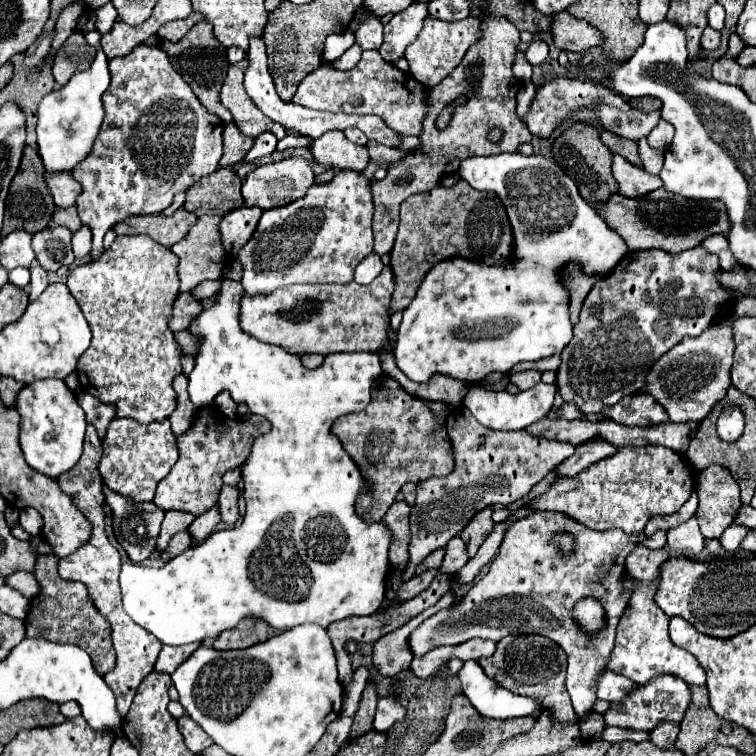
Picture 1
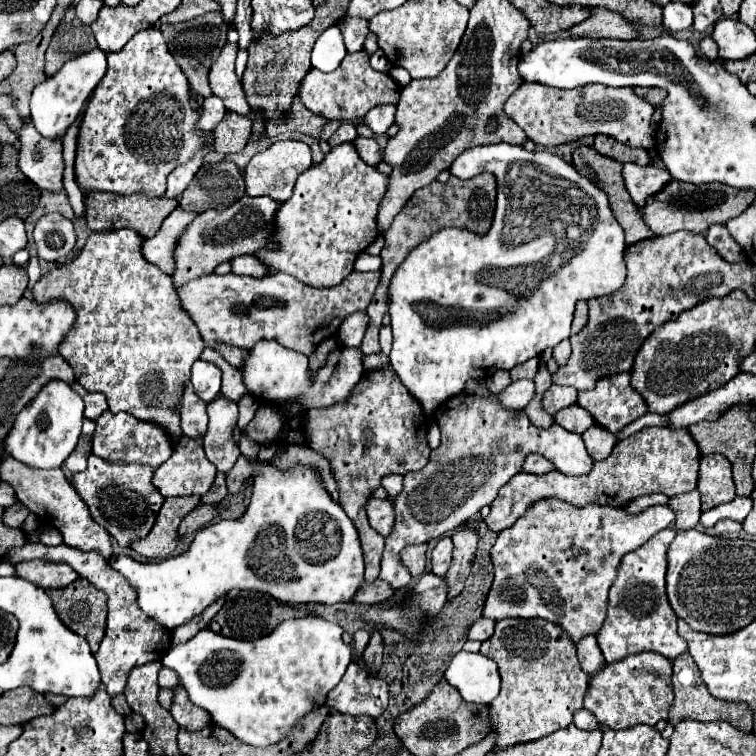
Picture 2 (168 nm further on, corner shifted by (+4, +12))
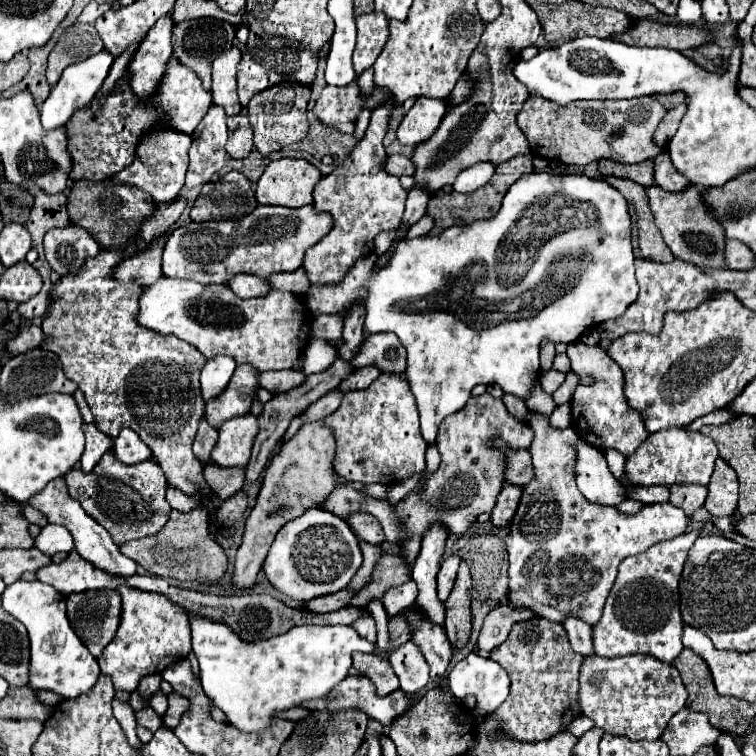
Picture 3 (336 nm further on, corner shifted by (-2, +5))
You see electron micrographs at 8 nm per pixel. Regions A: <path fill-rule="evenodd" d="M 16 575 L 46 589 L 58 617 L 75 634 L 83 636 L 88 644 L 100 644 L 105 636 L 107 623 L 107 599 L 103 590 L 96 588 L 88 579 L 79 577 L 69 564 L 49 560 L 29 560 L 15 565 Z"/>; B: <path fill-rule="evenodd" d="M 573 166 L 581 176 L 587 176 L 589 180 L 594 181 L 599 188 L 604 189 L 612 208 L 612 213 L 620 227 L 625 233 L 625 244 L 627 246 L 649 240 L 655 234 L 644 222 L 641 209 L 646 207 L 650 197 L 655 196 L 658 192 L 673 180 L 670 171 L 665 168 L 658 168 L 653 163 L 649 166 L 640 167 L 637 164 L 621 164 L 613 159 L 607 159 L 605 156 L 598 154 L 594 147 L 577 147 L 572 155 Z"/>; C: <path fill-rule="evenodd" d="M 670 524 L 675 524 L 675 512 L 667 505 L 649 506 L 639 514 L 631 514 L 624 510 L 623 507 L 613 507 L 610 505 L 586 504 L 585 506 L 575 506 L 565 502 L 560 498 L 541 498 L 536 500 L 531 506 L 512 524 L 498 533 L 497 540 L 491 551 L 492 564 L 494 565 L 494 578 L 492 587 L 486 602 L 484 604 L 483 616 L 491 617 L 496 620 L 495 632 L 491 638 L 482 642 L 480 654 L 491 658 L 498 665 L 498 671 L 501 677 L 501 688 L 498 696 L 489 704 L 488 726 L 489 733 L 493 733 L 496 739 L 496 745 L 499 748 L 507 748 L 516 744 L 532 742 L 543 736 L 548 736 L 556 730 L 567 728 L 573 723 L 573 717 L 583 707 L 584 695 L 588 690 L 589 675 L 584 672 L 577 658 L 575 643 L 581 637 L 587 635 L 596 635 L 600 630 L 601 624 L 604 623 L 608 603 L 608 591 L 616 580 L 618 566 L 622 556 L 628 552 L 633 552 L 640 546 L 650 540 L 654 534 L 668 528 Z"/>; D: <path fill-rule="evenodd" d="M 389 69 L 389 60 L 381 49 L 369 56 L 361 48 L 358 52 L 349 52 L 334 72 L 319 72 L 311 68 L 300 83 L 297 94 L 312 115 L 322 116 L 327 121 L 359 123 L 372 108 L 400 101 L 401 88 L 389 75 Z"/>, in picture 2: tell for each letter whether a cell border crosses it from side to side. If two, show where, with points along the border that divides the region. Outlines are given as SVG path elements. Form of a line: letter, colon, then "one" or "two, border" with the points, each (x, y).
A: two, border (79, 577), (64, 587), (46, 590)
B: two, border (623, 165), (623, 182), (629, 196), (640, 209)
C: two, border (497, 621), (500, 618), (513, 616), (543, 617), (553, 623), (557, 623), (574, 643)
D: two, border (370, 56), (369, 64), (374, 69), (387, 73)

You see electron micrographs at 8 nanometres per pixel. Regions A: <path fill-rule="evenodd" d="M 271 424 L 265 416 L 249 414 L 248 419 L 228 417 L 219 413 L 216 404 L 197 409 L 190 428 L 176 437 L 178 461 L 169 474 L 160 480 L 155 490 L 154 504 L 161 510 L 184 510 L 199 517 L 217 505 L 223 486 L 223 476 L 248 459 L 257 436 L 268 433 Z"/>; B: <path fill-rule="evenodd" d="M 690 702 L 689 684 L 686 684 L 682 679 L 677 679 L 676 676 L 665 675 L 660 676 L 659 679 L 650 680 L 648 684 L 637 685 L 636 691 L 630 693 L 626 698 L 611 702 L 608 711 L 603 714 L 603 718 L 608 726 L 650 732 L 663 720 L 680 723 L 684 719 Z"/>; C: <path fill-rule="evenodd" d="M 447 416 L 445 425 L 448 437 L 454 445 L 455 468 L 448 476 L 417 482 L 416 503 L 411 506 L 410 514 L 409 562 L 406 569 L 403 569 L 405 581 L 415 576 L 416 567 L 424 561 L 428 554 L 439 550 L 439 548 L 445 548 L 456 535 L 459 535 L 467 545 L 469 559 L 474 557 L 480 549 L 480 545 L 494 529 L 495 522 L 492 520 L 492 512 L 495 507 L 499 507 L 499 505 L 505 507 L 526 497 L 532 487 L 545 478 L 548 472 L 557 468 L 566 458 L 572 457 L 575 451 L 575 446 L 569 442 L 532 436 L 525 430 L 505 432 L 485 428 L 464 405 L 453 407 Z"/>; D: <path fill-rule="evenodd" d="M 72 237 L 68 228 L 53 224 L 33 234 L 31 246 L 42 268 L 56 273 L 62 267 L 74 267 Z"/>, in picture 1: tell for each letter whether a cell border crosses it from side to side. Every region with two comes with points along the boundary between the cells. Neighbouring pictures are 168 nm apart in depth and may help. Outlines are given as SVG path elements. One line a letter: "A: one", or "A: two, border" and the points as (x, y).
A: one
B: one
C: two, border (494, 507), (490, 504), (478, 511), (467, 522), (459, 535)
D: one

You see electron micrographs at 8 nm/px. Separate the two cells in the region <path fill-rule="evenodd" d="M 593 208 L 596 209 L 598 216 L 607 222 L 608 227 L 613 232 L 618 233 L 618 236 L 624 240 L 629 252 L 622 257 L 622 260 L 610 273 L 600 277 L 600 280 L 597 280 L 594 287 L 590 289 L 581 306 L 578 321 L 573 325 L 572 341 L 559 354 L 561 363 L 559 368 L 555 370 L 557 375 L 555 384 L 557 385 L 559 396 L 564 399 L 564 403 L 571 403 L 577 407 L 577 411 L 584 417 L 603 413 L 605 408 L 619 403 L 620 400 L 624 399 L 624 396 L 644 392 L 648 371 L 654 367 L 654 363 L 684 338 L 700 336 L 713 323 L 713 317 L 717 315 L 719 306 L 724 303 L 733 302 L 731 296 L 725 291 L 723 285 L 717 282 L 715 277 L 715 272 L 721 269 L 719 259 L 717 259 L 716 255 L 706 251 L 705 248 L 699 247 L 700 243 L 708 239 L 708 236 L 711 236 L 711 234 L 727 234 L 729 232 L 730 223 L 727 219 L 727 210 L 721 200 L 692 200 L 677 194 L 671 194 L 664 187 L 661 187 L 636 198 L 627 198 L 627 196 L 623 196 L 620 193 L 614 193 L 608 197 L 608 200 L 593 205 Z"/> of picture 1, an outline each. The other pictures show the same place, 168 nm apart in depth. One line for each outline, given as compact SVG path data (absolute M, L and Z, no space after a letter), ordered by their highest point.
M664 187L644 196L627 198L614 193L608 200L593 205L613 232L624 240L628 251L660 249L670 253L696 248L711 234L727 234L730 223L725 204L719 199L692 200L667 192Z
M696 246L683 252L670 253L660 249L629 251L622 260L606 276L600 277L594 284L594 287L588 292L579 312L577 323L573 325L572 341L564 347L559 354L561 360L559 368L556 371L556 385L559 396L564 399L564 403L571 403L577 407L577 411L584 417L587 415L596 415L603 413L605 408L614 406L624 399L624 396L635 395L644 392L646 389L646 379L650 368L654 367L660 357L664 356L668 350L674 348L684 338L700 336L706 328L713 323L713 317L717 315L719 306L724 303L733 302L731 296L725 291L723 285L717 282L715 272L720 271L720 263L717 256L705 250L705 248Z

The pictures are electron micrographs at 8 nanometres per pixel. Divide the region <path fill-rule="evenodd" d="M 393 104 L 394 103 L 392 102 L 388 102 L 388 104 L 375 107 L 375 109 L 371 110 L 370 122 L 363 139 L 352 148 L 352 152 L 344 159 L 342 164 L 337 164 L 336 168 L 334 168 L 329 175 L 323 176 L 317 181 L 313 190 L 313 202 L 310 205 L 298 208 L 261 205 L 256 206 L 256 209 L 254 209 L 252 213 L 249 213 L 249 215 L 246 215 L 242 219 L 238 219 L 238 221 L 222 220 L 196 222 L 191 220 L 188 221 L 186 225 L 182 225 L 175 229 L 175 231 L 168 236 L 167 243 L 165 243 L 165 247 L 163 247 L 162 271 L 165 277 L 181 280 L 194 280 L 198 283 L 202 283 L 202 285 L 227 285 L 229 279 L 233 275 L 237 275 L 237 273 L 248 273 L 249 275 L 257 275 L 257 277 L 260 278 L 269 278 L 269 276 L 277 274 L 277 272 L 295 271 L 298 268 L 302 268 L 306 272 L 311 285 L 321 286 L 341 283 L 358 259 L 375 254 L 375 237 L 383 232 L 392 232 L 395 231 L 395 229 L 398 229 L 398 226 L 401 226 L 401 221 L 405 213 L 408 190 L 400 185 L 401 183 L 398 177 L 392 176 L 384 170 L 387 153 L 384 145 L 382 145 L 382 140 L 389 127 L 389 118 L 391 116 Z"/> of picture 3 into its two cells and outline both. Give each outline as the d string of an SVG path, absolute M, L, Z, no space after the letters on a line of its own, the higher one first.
M388 102L371 110L363 139L352 148L342 164L337 164L329 175L321 177L314 186L311 205L316 211L332 216L333 227L326 236L305 251L301 268L306 272L311 285L341 283L358 259L375 254L377 235L395 231L401 226L408 190L400 185L398 177L384 170L387 153L382 145L393 104Z
M305 205L304 207L298 208L288 208L281 206L256 206L256 209L246 215L242 219L238 219L238 221L209 221L209 222L196 222L196 221L188 221L186 225L182 225L175 229L174 232L170 236L168 236L167 243L165 243L165 247L163 247L163 259L162 259L162 271L165 277L171 277L174 279L181 280L194 280L198 283L202 283L202 285L210 285L210 284L223 284L227 285L229 279L233 275L237 275L237 273L248 273L249 275L257 275L260 278L269 278L269 276L273 274L277 274L277 272L287 272L287 271L295 271L298 268L301 268L302 262L304 260L305 251L309 249L310 246L313 246L319 239L326 236L326 233L330 232L330 229L333 227L333 219L326 212L318 212L316 211L313 205Z

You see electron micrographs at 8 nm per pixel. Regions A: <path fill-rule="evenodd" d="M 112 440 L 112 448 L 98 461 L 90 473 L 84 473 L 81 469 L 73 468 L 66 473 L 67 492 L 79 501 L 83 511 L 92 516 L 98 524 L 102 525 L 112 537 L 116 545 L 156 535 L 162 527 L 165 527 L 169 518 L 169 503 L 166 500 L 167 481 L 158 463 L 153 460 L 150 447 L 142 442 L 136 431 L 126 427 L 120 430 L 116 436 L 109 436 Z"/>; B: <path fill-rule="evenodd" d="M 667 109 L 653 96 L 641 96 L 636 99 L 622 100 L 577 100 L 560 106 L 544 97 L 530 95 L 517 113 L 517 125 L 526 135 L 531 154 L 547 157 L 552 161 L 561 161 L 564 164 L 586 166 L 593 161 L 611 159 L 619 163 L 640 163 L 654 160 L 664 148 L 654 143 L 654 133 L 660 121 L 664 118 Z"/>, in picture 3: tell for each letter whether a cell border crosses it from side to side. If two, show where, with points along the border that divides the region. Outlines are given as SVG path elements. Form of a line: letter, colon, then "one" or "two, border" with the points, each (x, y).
A: two, border (109, 452), (128, 464), (147, 459), (152, 460)
B: one

